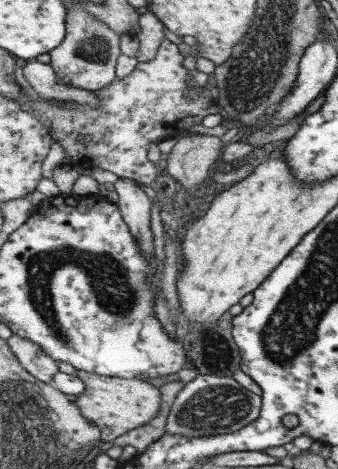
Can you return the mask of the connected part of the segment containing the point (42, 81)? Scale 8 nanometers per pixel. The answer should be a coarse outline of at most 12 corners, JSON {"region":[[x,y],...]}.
{"region":[[22,63],[22,76],[41,98],[97,107],[93,91],[57,83],[48,63]]}

